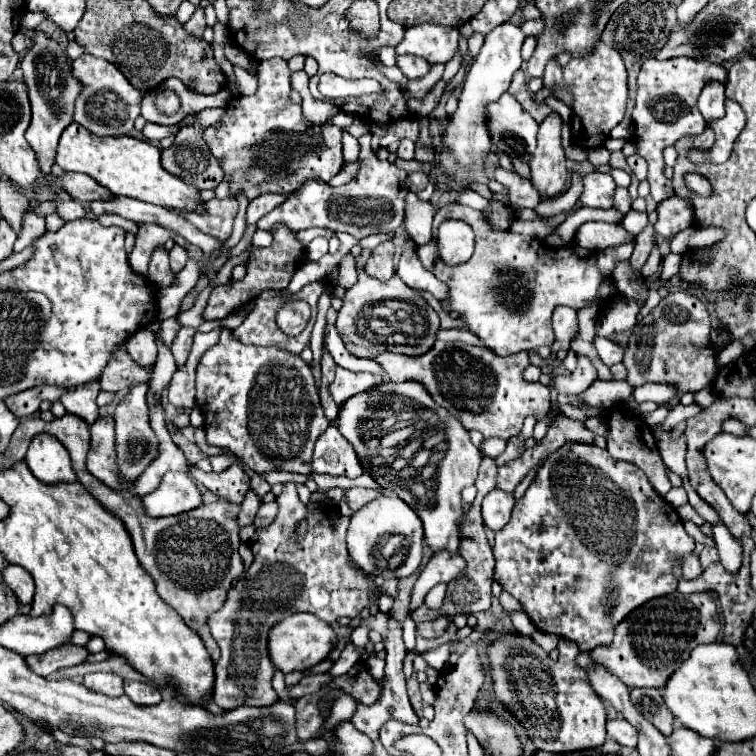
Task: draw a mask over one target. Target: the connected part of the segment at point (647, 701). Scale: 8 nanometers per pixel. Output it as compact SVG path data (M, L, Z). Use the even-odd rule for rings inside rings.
M632 688L630 700L644 714L648 722L652 722L664 736L668 736L674 728L674 716L668 712L662 692L658 688Z

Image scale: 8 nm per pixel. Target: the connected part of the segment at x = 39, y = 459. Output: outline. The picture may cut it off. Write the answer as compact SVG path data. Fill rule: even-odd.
M46 432L32 438L26 452L26 464L32 474L46 484L76 482L76 474L72 472L66 448L56 440L56 436Z

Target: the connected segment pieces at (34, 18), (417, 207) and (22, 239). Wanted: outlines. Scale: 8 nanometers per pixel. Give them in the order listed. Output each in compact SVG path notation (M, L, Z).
M27 11L24 14L24 20L20 21L21 28L36 28L38 24L42 24L48 16L44 12L30 12Z
M408 192L404 226L406 226L406 232L414 238L414 242L418 246L432 242L432 216L434 216L434 212L436 212L434 206L430 206L428 202L420 202L414 192Z
M28 210L22 218L22 226L20 226L20 234L18 240L15 241L13 252L20 252L22 248L30 246L32 240L36 240L36 236L40 236L44 232L44 216L36 214L34 210Z

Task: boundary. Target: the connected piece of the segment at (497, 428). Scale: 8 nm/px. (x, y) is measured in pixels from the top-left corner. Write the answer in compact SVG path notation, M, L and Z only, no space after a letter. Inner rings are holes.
M436 342L426 354L420 356L382 352L374 360L382 364L392 382L420 380L436 404L448 408L452 416L464 424L464 428L478 430L484 438L516 436L524 418L546 416L552 400L552 394L546 386L524 380L524 370L530 366L530 356L526 350L502 358L480 346Z

